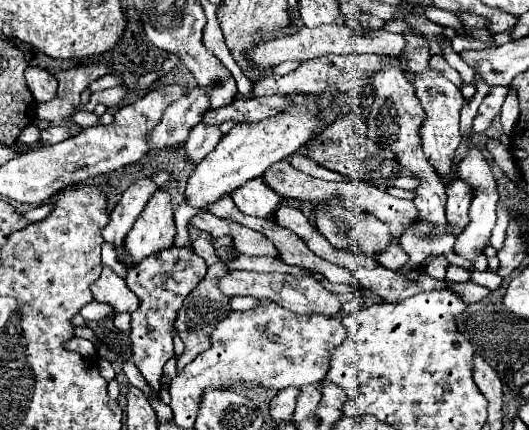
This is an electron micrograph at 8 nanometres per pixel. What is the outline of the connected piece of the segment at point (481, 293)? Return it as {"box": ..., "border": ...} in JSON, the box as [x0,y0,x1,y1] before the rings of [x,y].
{"box":[453,281,489,305],"border":[[[469,281],[469,283],[453,283],[453,285],[455,285],[455,293],[459,293],[459,297],[467,299],[469,305],[483,301],[489,295],[489,289],[487,287],[475,285],[473,281]]]}

